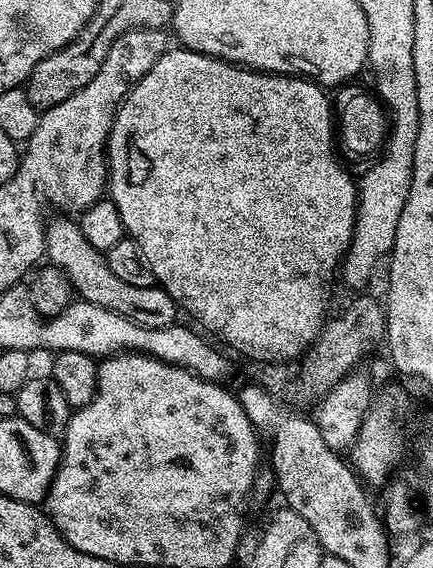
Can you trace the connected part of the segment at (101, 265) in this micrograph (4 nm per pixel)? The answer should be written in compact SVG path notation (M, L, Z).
M64 214L57 217L57 220L47 221L44 230L44 256L51 267L66 274L73 293L79 299L94 302L94 306L102 306L106 310L114 310L114 314L122 314L130 318L130 322L138 322L138 326L161 328L177 323L178 305L166 289L159 286L130 286L122 282L122 278L110 271L107 255L86 242L86 234L80 232L79 223Z

